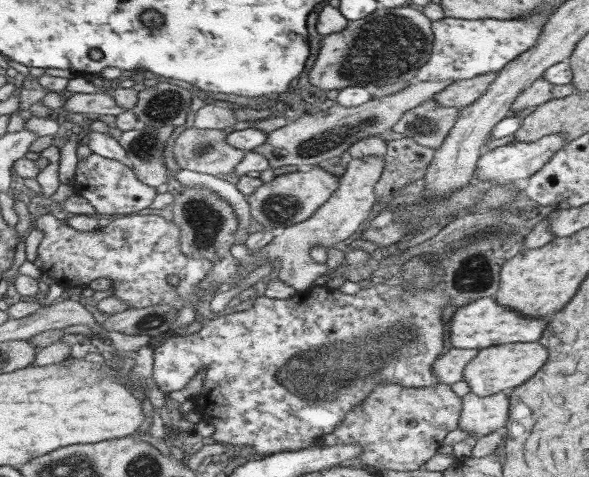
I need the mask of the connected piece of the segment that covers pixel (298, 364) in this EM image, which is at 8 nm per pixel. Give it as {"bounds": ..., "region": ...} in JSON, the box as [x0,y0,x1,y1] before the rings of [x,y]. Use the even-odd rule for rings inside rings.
{"bounds":[153,283,450,456],"region":[[[379,283],[371,288],[362,289],[358,294],[343,294],[336,289],[324,286],[315,286],[314,289],[298,291],[292,300],[272,300],[262,294],[256,299],[250,310],[230,315],[219,315],[214,319],[202,319],[201,329],[190,335],[170,336],[163,344],[154,348],[153,352],[153,380],[158,388],[168,394],[186,387],[188,383],[200,370],[207,370],[206,379],[202,390],[198,395],[192,394],[191,400],[196,404],[202,420],[208,421],[215,427],[212,440],[219,443],[228,443],[236,446],[247,446],[247,451],[254,451],[262,456],[270,456],[278,452],[297,451],[310,447],[324,434],[334,432],[348,410],[358,408],[358,404],[374,390],[378,382],[390,382],[400,384],[406,388],[424,388],[436,386],[441,382],[434,377],[432,368],[438,356],[442,356],[444,350],[445,322],[442,317],[442,310],[450,304],[449,297],[436,286],[432,290],[407,290],[404,285],[392,286],[392,284]]]}

